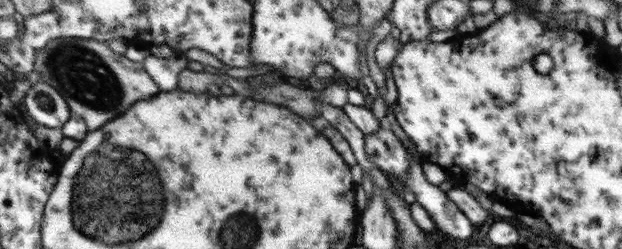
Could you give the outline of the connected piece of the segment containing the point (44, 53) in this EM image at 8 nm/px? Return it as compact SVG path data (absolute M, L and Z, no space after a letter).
M59 37L51 39L42 50L37 51L33 71L39 73L37 80L45 82L60 93L71 109L72 115L80 116L85 121L88 132L100 129L114 118L120 118L126 109L130 109L132 103L140 99L152 99L152 95L161 91L144 70L143 63L136 63L135 60L128 59L124 54L117 54L106 42L94 38Z

